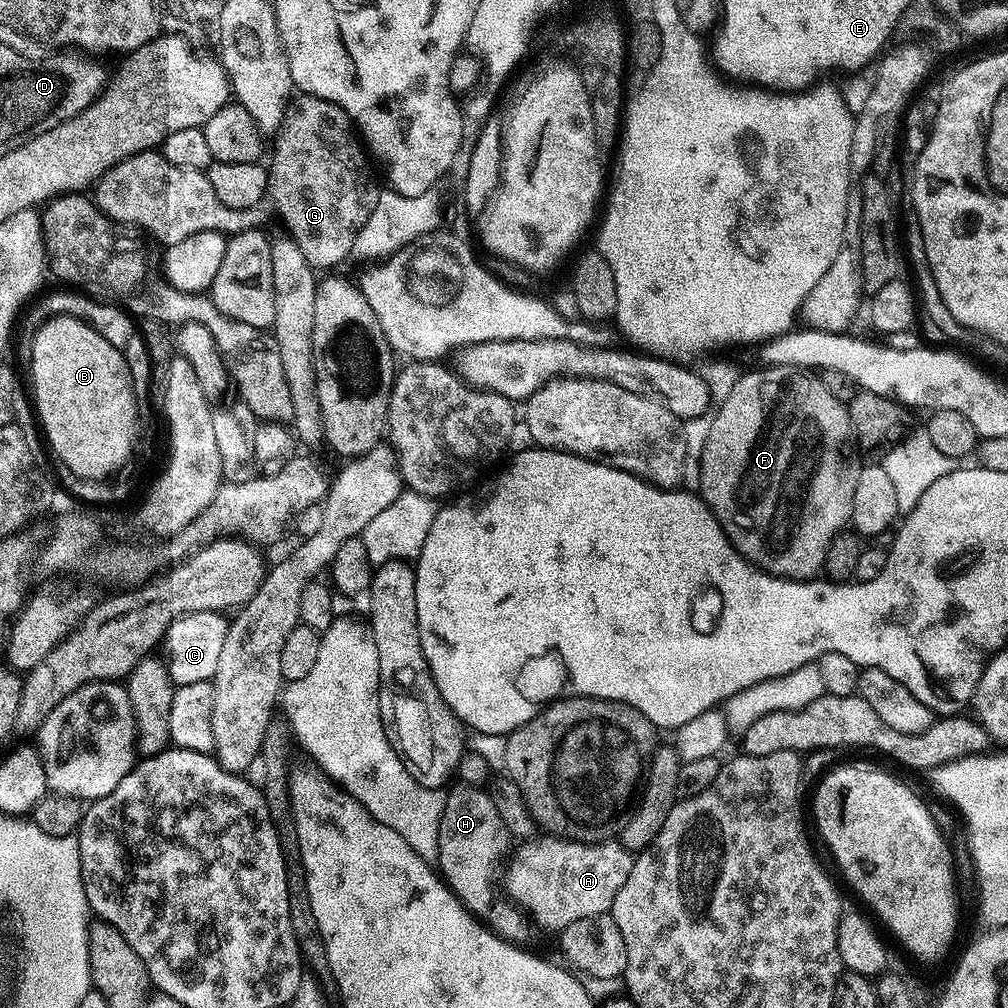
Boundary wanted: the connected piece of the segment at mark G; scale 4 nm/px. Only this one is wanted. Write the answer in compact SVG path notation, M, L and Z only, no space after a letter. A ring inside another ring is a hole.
M296 94L288 101L288 109L284 111L271 144L273 156L272 164L270 163L270 198L272 196L276 202L276 210L288 227L285 228L287 235L298 242L302 254L306 254L306 262L313 269L335 269L332 268L335 264L340 264L347 256L353 255L355 239L363 224L370 218L382 191L381 185L376 185L376 180L372 177L365 145L352 119L334 102L317 96Z

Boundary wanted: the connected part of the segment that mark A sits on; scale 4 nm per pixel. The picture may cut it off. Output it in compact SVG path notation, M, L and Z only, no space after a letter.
M540 834L537 835L535 838L528 838L525 839L523 841L524 844L521 846L520 849L517 850L515 849L514 852L514 857L511 859L510 862L510 868L511 868L511 864L512 864L512 894L514 897L512 897L519 905L525 906L530 912L531 910L534 912L534 914L532 913L533 919L535 920L535 918L546 928L556 928L555 930L563 930L563 928L565 928L566 926L570 926L570 922L578 922L578 918L594 918L595 916L603 916L605 914L611 913L612 911L612 903L614 902L614 898L616 897L616 895L618 894L618 890L622 890L622 886L624 885L624 883L626 882L626 878L628 877L628 875L630 874L630 870L632 869L632 861L634 859L633 853L631 851L629 851L629 849L625 848L623 844L620 843L619 839L616 838L605 838L599 842L589 842L587 840L566 840L564 839L563 836L553 836L551 834Z

